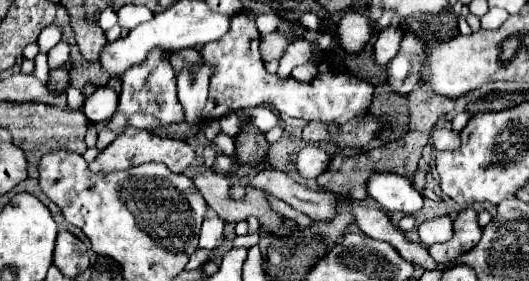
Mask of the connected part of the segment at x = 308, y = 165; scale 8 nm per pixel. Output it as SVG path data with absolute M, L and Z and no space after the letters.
M314 144L302 148L298 152L298 158L296 158L298 174L308 178L308 180L318 178L328 168L328 164L330 164L330 156L322 148L318 148Z

